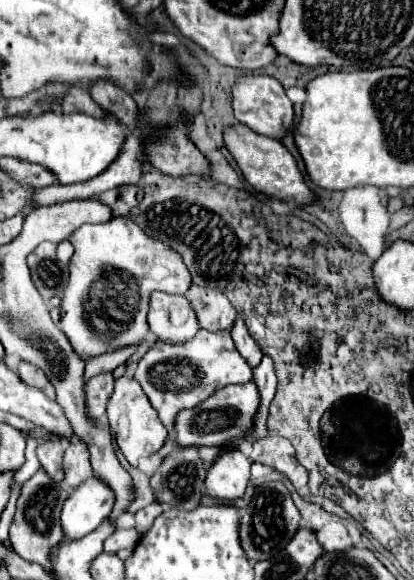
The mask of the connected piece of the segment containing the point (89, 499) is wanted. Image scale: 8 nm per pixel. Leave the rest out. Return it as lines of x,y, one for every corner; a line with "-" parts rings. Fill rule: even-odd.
96,477
84,481
64,501
64,509
60,515
64,537
80,539
88,535
110,515
112,505
114,495
112,489
106,487
106,483

